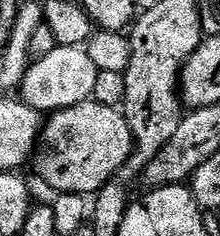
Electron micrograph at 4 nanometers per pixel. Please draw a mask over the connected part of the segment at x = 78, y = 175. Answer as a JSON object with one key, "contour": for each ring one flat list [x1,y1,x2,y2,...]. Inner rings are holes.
{"contour":[[89,100,65,110,57,110,49,118,52,119,49,122,47,119,43,123,34,153,30,158,30,166,36,169,37,176,46,185,53,186,53,191,62,194,95,195,107,182,113,181,119,175,116,173,124,165,126,167,129,165,134,153,132,133,123,113,117,107]]}

